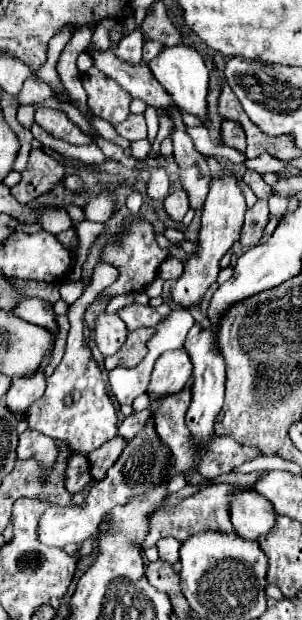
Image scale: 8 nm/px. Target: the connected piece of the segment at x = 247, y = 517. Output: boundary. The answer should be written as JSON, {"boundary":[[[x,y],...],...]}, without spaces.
{"boundary":[[[240,492],[230,506],[230,518],[234,532],[246,540],[258,540],[276,526],[276,510],[272,504],[256,492]]]}

